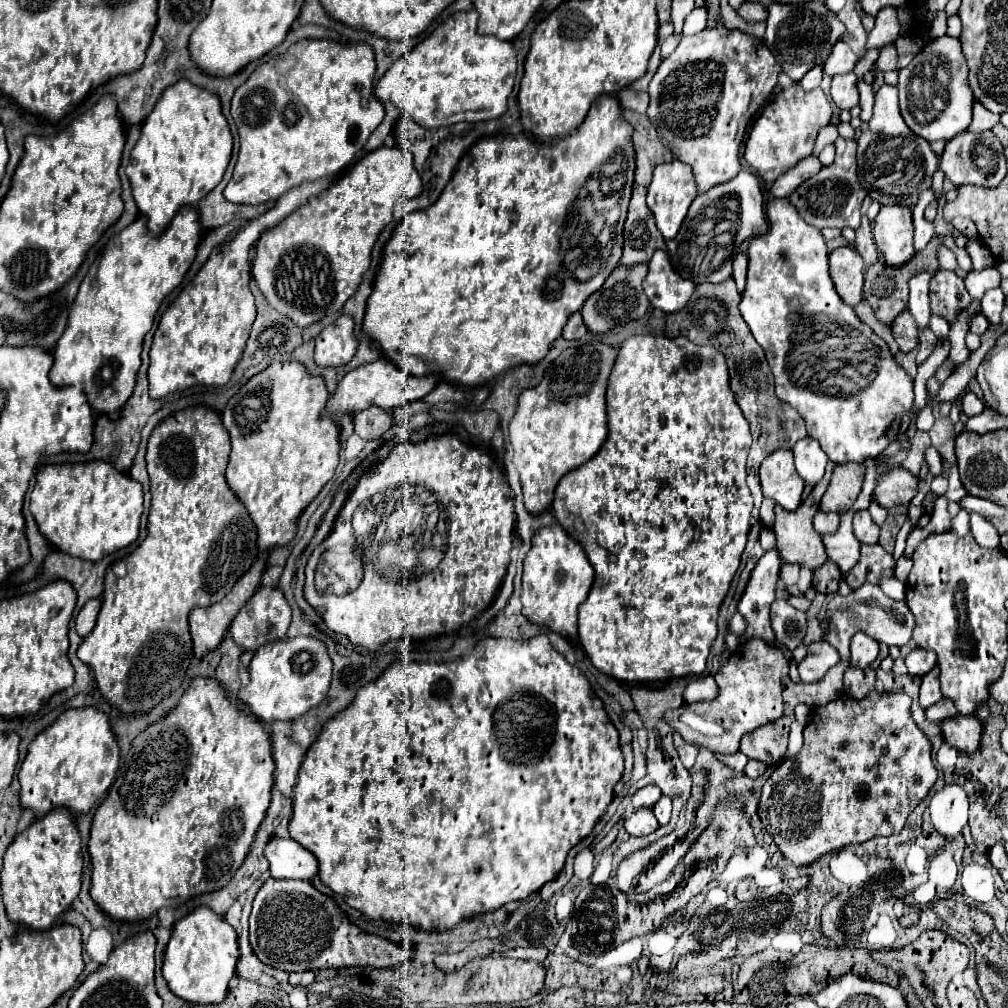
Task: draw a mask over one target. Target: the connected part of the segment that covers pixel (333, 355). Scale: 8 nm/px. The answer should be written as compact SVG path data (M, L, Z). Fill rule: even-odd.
M340 315L316 337L314 361L318 367L340 367L354 357L356 347L358 341L354 337L354 321L350 315Z

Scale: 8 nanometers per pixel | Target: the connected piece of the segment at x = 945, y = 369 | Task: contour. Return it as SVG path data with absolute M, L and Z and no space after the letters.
M946 357L944 359L944 363L936 369L936 373L934 373L934 377L940 381L940 383L944 383L952 373L956 371L956 363L950 359L950 357Z

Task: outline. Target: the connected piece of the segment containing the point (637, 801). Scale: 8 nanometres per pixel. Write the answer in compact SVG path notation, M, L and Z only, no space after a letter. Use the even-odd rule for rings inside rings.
M646 785L642 789L638 789L632 797L632 805L634 809L640 809L640 807L652 807L658 799L660 799L660 789L654 787L654 785Z

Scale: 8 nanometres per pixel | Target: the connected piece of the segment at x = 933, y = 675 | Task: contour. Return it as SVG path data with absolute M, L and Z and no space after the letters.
M936 665L932 671L928 671L928 673L922 677L922 685L920 685L920 705L922 705L924 709L942 699L938 675L940 675L940 671L938 671L938 665Z

